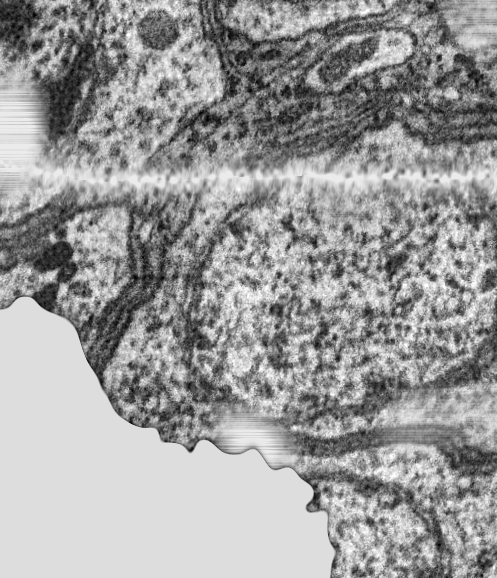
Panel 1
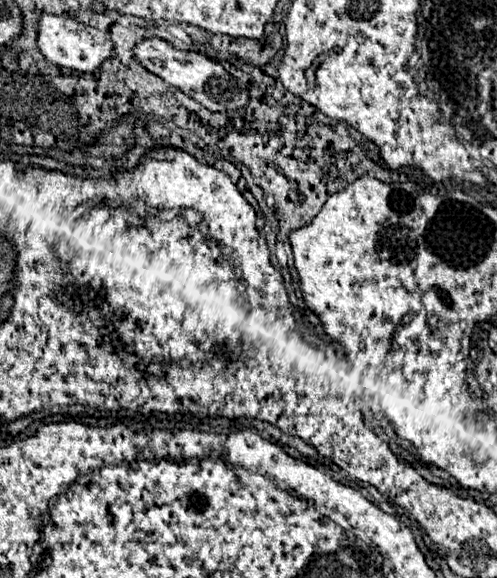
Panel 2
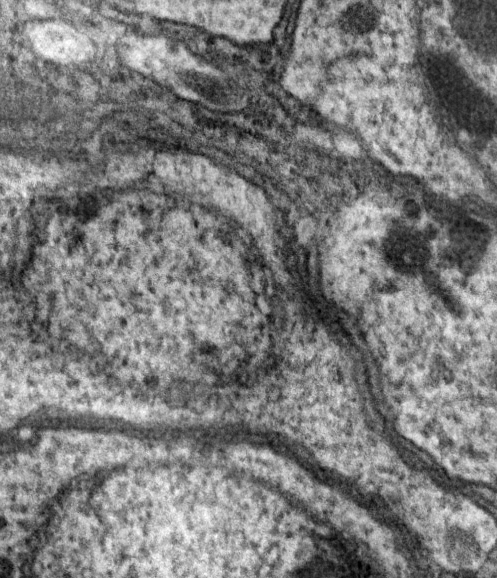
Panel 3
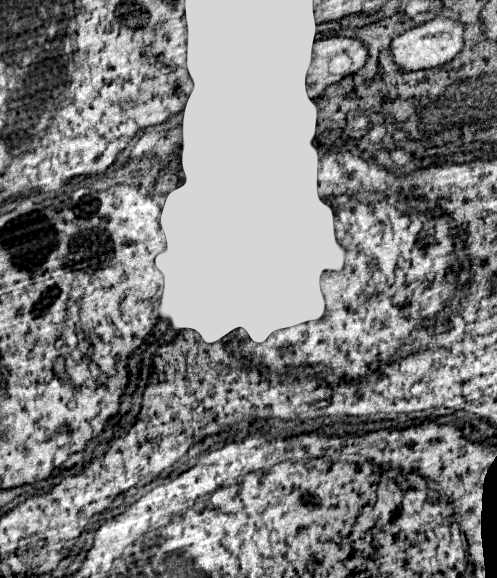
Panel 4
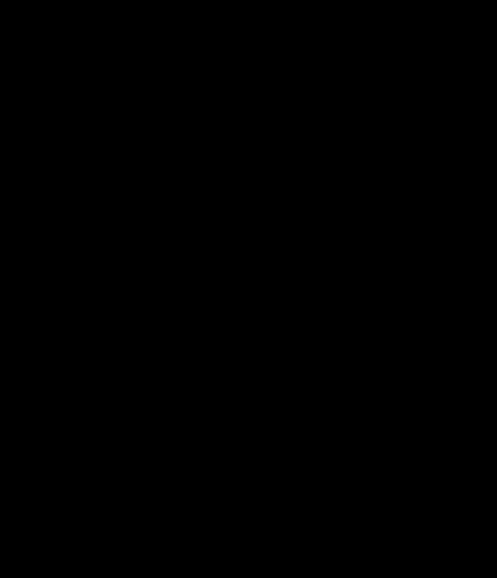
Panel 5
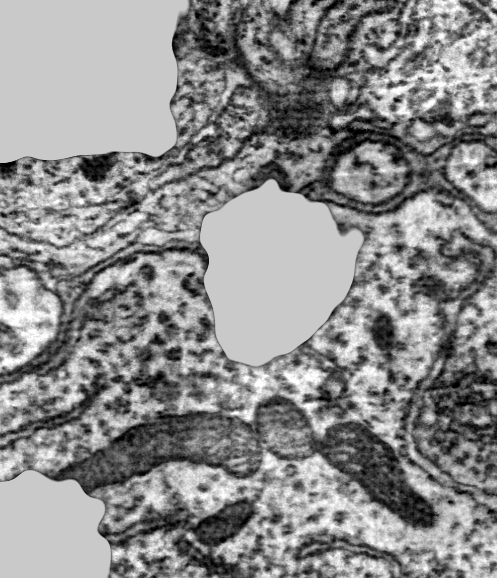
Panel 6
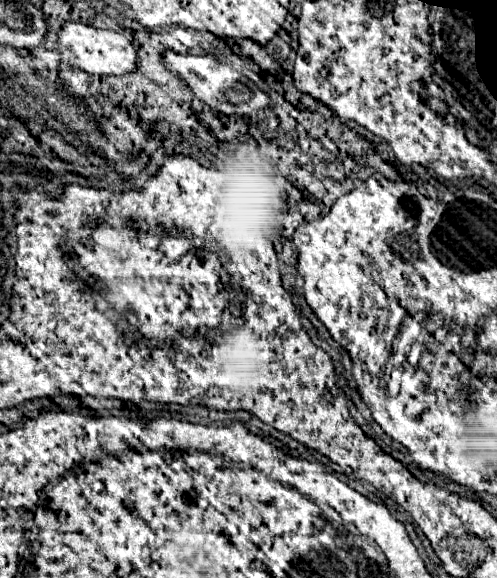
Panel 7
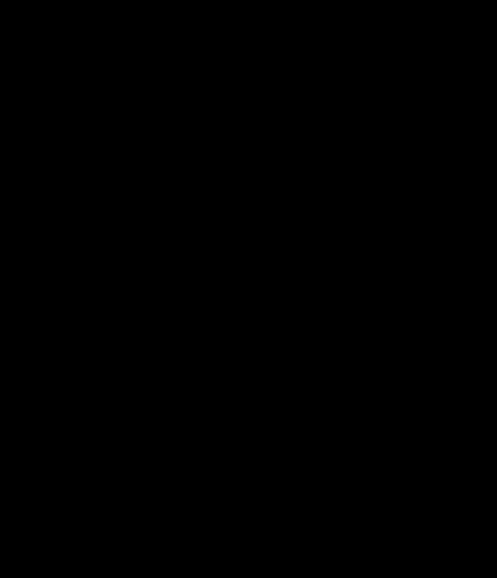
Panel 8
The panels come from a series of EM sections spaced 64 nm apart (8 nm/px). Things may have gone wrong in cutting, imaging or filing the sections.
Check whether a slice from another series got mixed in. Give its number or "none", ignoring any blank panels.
6

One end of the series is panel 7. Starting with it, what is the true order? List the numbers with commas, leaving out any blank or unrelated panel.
7, 2, 4, 3, 1

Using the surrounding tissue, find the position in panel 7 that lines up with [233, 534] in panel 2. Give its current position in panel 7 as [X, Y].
[224, 530]

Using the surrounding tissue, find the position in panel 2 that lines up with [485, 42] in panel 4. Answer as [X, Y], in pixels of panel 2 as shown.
[2, 38]

